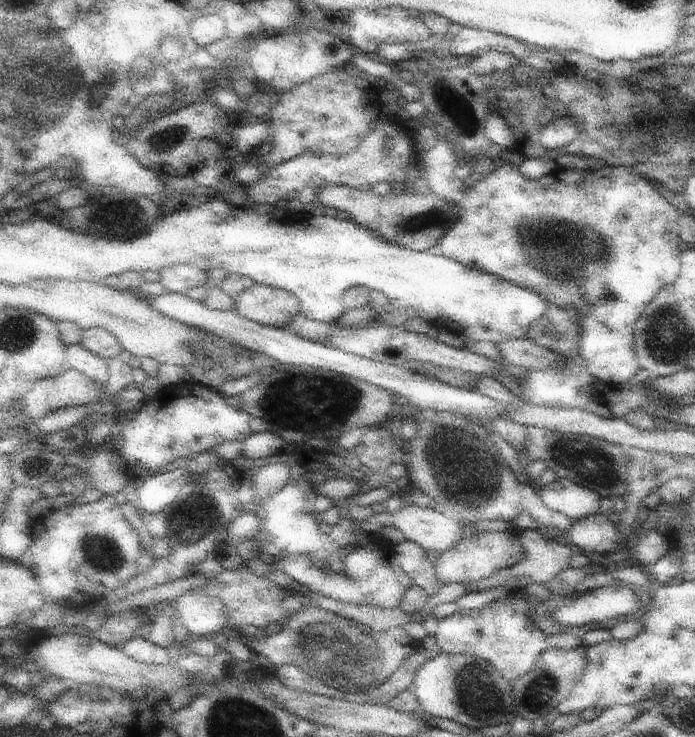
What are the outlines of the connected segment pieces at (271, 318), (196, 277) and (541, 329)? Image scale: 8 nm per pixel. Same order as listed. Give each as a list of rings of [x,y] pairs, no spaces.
[[[258,283],[240,294],[235,304],[234,310],[243,318],[278,329],[286,329],[301,308],[292,292]]]
[[[176,264],[162,270],[162,286],[170,293],[186,294],[190,289],[204,285],[209,278],[206,270],[192,264]]]
[[[549,305],[544,316],[534,322],[528,338],[535,344],[565,358],[580,358],[580,314],[576,308]]]

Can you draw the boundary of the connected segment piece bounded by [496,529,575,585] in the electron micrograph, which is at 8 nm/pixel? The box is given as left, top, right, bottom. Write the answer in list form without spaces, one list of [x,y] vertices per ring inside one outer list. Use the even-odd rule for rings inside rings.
[[[537,530],[516,531],[516,535],[522,546],[525,547],[525,560],[518,565],[498,572],[498,576],[508,578],[518,578],[518,576],[530,576],[530,581],[534,582],[534,570],[536,578],[544,585],[550,578],[556,578],[560,572],[570,569],[570,560],[575,550],[563,546],[556,540],[547,539]]]

